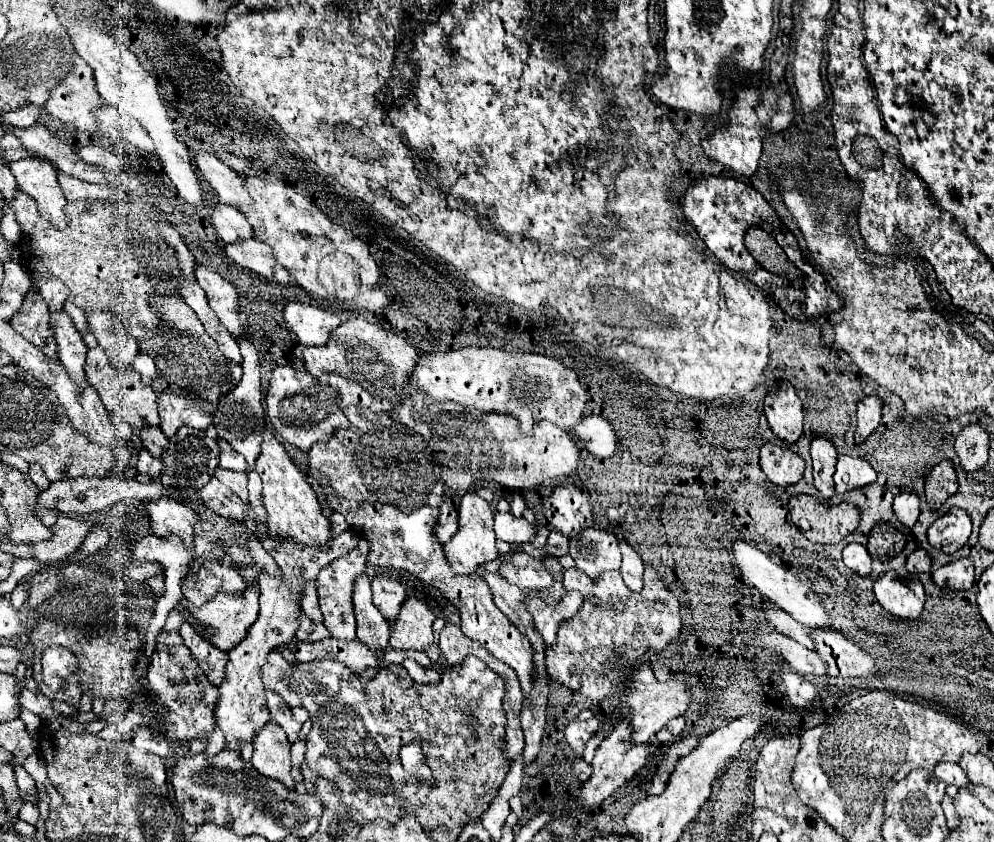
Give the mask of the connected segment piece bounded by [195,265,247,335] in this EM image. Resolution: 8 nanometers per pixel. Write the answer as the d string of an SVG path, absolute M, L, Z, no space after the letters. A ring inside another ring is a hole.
M195 265L195 277L197 277L197 283L201 285L201 289L207 293L209 305L217 313L221 323L233 335L241 335L243 331L247 331L245 323L239 319L239 313L237 313L239 299L237 299L235 287L231 283L227 283L219 273L211 271L209 267Z

